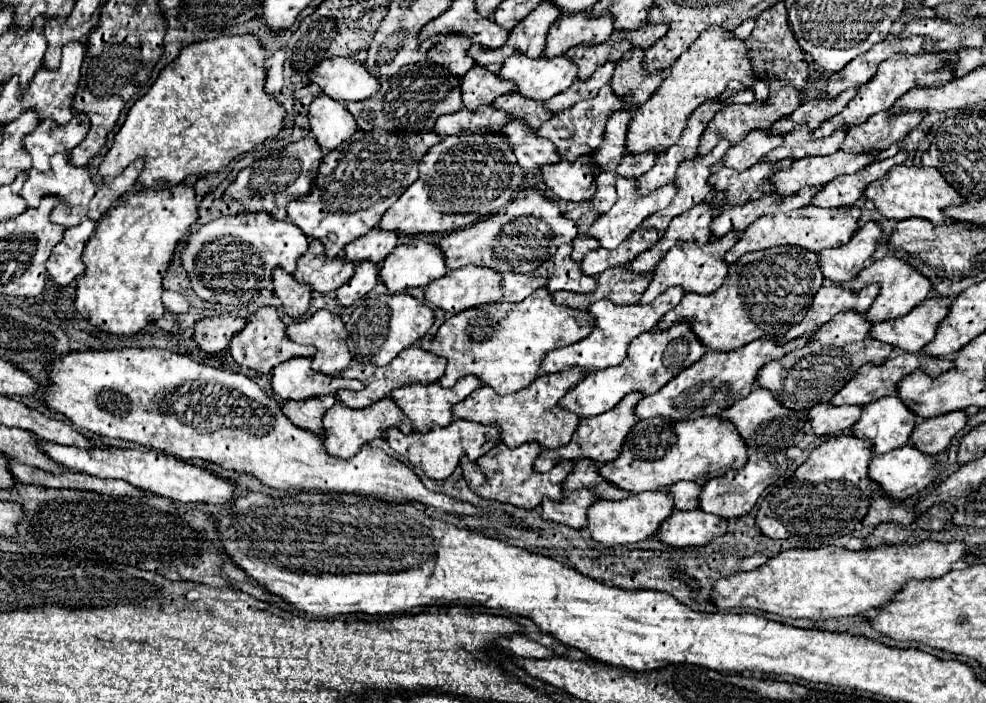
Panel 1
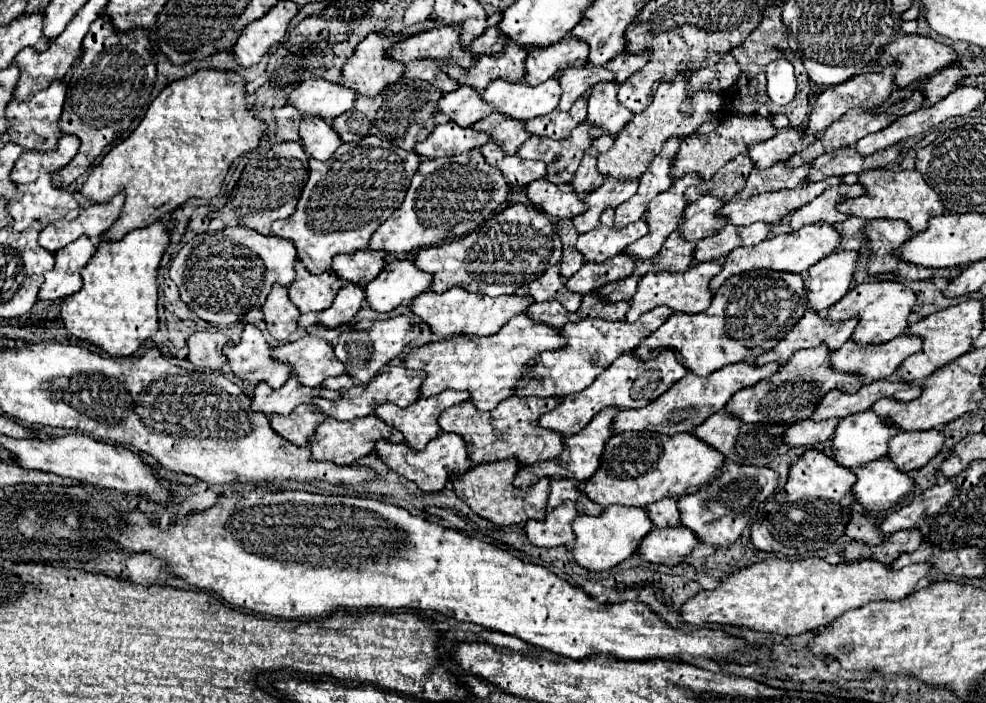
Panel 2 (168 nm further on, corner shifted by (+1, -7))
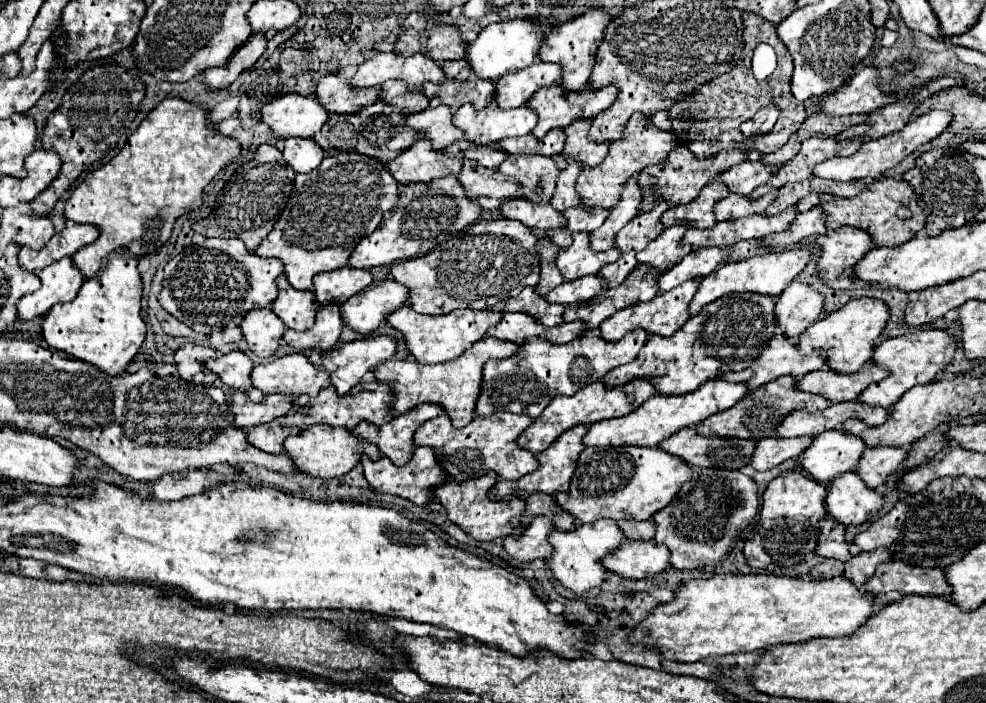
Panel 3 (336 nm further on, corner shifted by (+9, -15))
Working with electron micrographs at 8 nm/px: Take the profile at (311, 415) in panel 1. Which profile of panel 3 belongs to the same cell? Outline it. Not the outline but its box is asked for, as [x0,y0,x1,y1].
[246,423,300,453]

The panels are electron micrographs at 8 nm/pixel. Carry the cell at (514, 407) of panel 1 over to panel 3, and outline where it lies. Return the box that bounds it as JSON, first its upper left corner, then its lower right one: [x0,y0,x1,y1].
[414,411,536,483]

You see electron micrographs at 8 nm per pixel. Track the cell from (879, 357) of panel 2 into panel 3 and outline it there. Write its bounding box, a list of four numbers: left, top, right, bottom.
[794,363,888,403]

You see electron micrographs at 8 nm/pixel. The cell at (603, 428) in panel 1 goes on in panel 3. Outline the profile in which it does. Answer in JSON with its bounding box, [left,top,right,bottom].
[492,425,586,499]

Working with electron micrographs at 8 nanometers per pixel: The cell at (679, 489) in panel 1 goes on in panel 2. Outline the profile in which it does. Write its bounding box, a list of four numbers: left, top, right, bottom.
[646,497,680,527]

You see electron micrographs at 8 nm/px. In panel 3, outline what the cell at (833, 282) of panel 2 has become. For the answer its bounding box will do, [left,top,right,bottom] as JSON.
[774,279,822,337]

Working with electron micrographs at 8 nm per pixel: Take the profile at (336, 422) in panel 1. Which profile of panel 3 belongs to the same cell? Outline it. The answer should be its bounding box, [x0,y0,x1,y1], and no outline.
[284,425,364,479]

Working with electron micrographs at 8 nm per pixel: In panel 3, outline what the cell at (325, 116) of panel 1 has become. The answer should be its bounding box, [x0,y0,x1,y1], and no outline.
[282,139,324,173]

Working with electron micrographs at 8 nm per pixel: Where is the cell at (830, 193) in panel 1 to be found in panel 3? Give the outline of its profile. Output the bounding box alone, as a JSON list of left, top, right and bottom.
[760,207,824,247]

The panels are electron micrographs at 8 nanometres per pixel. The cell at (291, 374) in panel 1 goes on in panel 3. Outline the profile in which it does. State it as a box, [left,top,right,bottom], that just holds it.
[230,391,298,429]

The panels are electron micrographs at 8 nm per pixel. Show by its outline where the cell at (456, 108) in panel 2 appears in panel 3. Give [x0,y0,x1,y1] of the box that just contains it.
[406,107,460,151]

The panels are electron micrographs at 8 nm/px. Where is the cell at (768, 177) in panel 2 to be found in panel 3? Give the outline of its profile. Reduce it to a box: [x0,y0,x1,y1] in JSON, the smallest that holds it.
[714,191,776,223]

